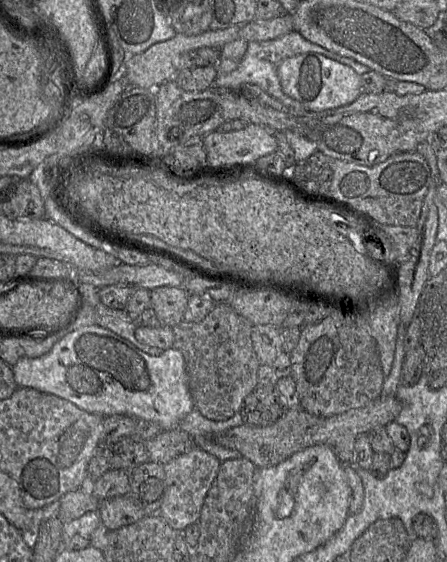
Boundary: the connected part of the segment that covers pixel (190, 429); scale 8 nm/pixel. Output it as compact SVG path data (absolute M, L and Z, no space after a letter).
M193 409L178 424L177 428L188 433L196 447L215 456L220 462L238 459L241 454L233 449L217 445L212 441L212 434L243 425L240 412L224 421L214 421L205 418L197 409Z

